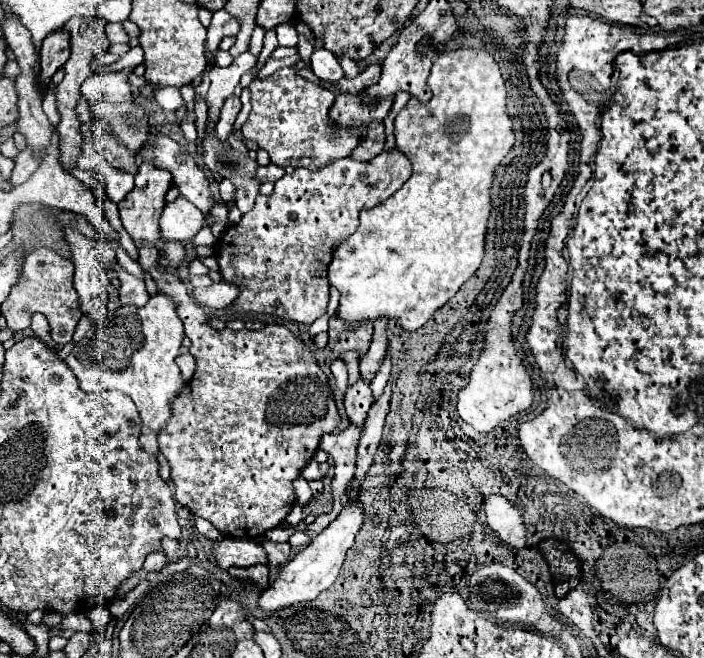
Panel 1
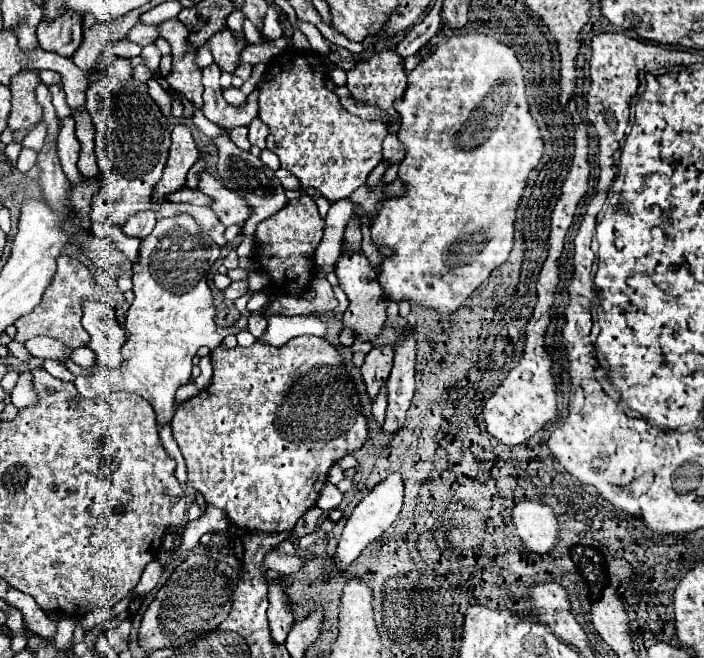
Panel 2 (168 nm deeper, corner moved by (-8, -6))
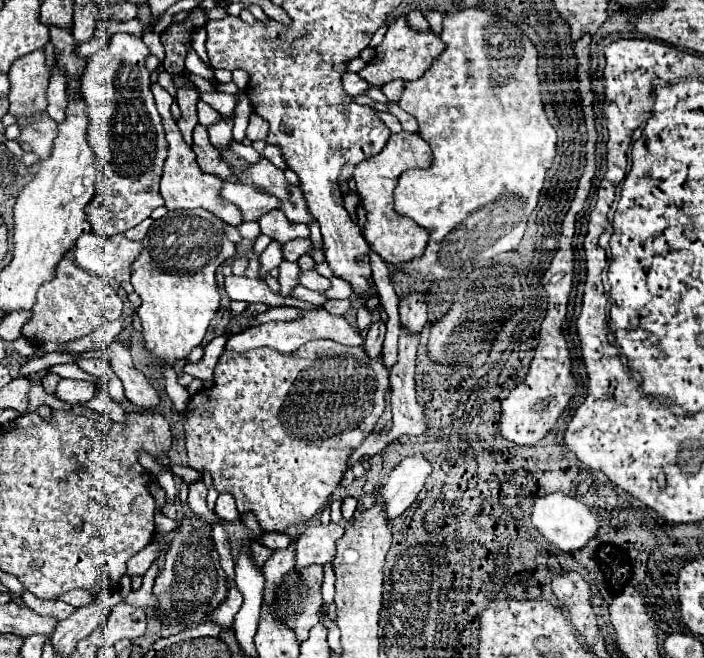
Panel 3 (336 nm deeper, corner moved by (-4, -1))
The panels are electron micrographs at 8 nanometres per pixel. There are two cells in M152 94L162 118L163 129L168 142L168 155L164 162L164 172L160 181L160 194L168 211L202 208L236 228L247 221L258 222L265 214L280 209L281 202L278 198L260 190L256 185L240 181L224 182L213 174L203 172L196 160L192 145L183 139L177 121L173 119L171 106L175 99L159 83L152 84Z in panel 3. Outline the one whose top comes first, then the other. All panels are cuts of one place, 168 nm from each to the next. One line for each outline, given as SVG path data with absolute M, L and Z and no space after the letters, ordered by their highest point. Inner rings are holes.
M154 83L152 84L152 94L162 118L163 129L168 142L168 155L164 162L164 172L160 181L160 194L167 210L202 208L215 214L217 218L221 218L221 221L235 228L244 224L244 213L241 213L241 209L237 208L237 205L230 202L230 200L225 199L223 193L221 193L221 190L224 189L224 180L213 174L203 172L196 160L192 145L183 139L177 121L173 119L171 106L175 99L172 98L171 93L162 88L159 83Z
M224 182L221 190L225 199L230 200L244 213L244 222L258 222L267 213L280 209L281 202L272 194L260 190L256 185L237 182Z

